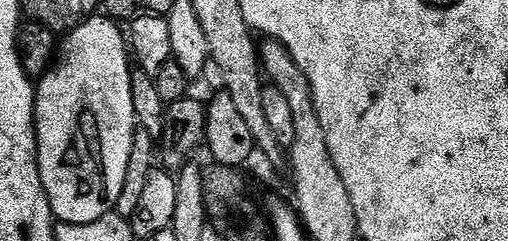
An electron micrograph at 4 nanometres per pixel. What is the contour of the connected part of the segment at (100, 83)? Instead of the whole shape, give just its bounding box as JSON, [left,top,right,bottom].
[34,16,136,225]

